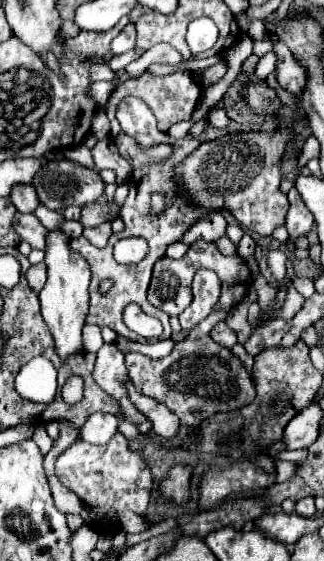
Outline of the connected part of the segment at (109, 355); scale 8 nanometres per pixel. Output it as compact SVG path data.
M103 344L97 352L97 362L93 370L93 380L109 394L115 396L121 404L121 412L135 424L145 422L145 416L139 414L139 410L131 404L127 398L127 390L123 388L127 380L127 368L125 368L125 356L117 350L115 344Z

